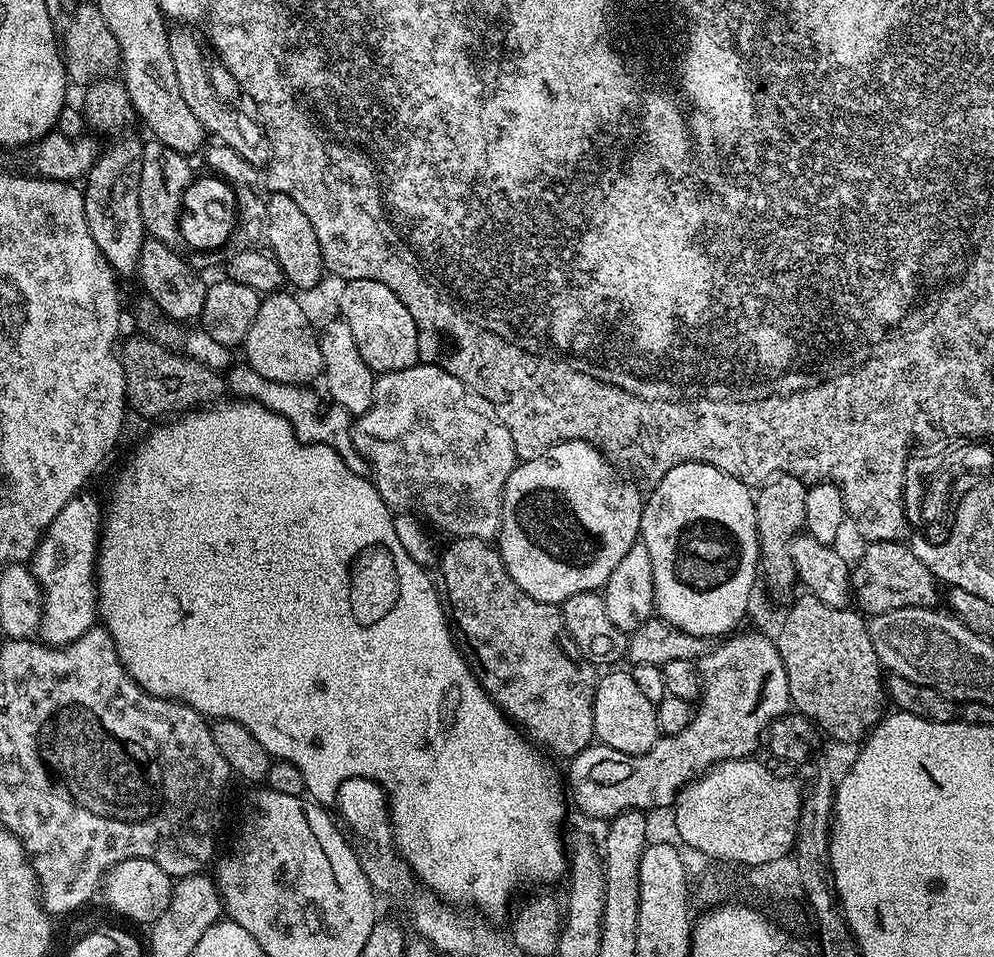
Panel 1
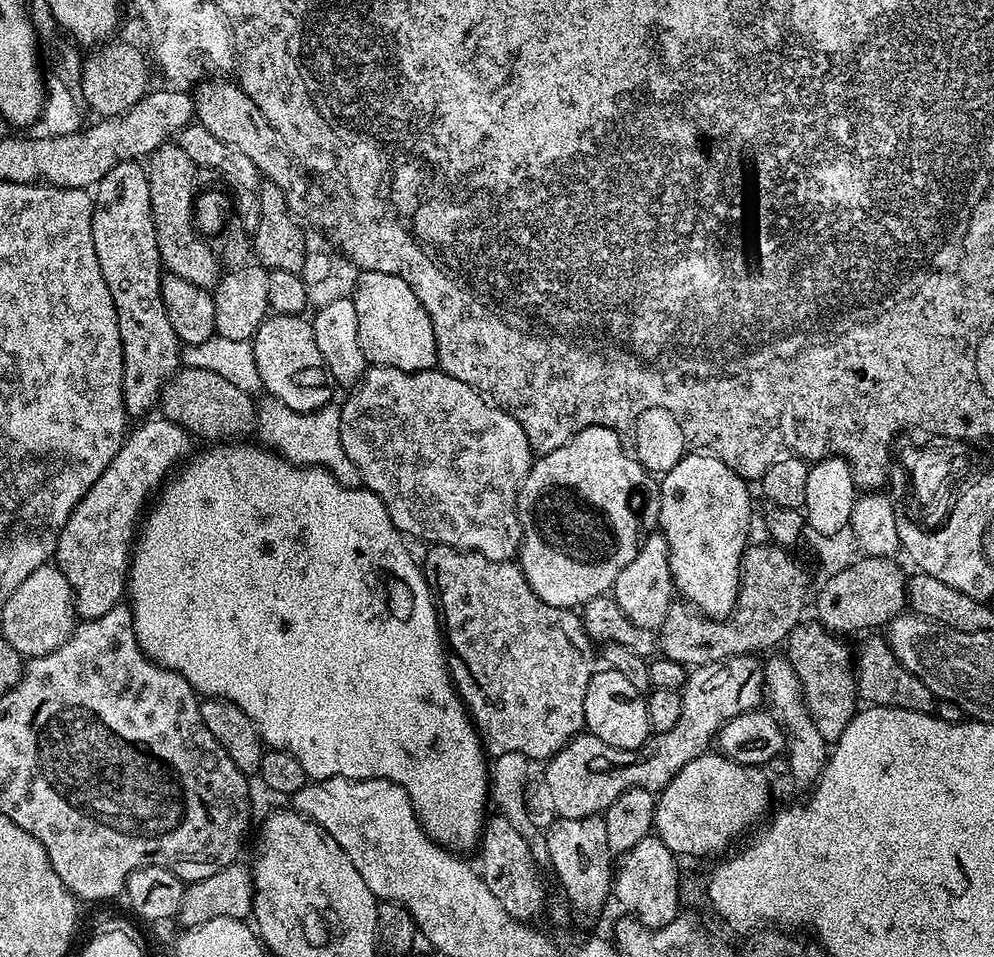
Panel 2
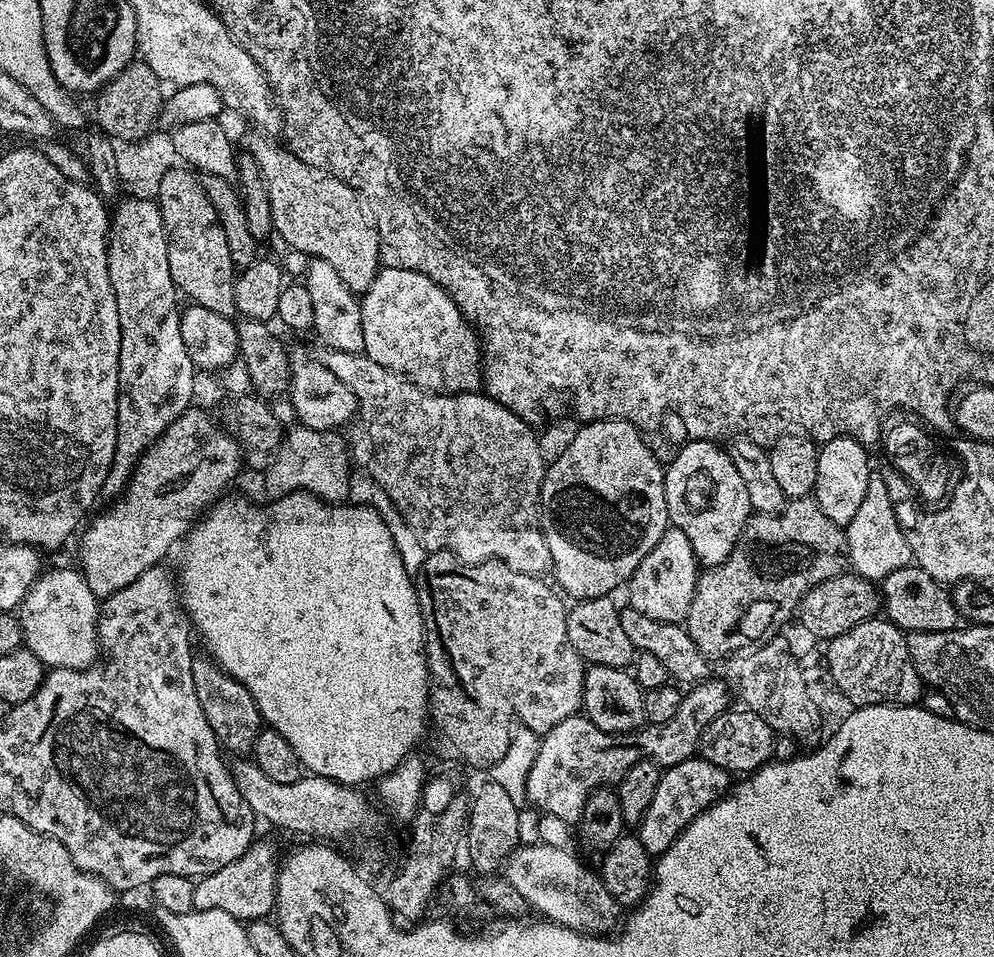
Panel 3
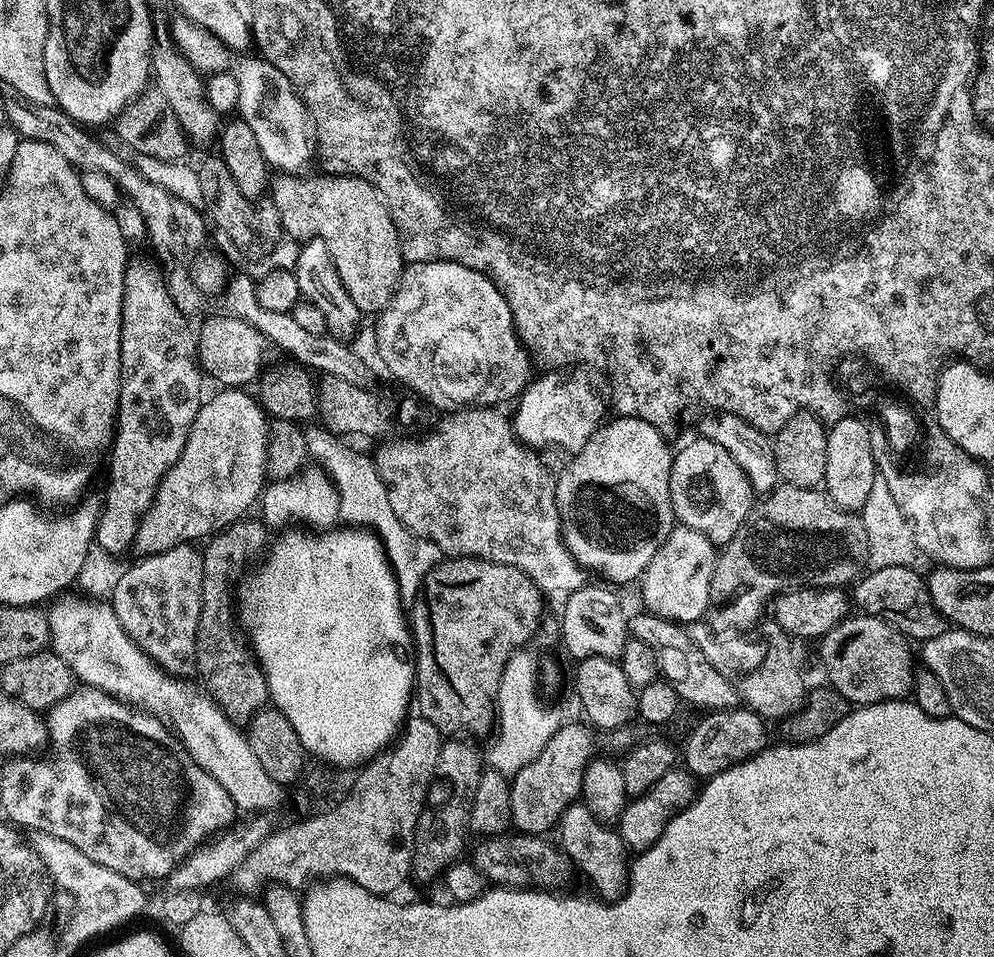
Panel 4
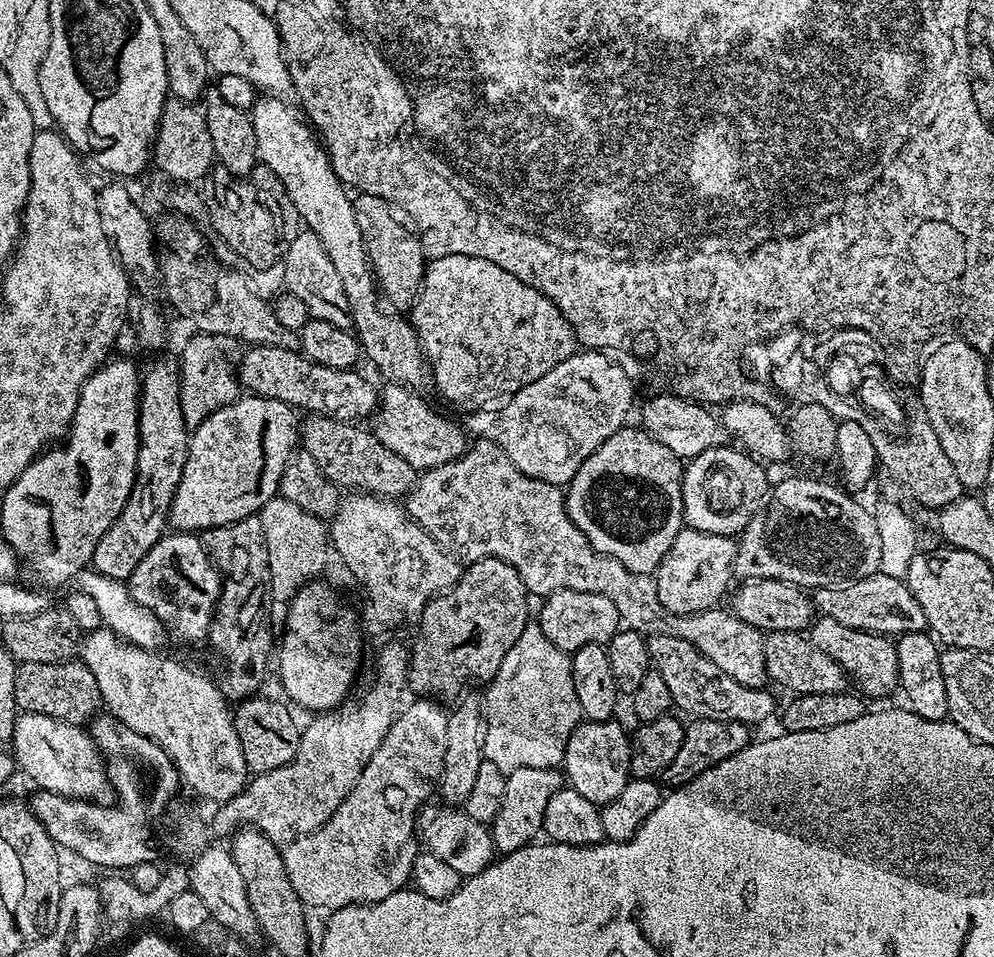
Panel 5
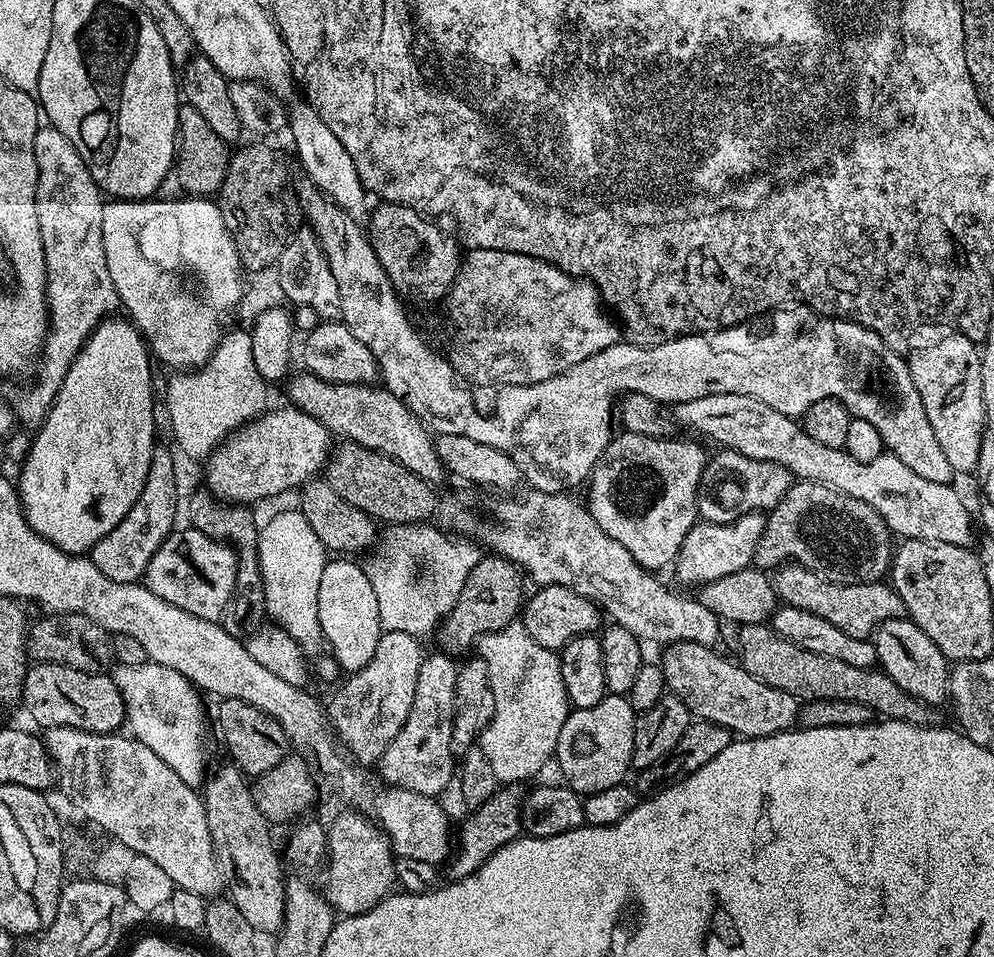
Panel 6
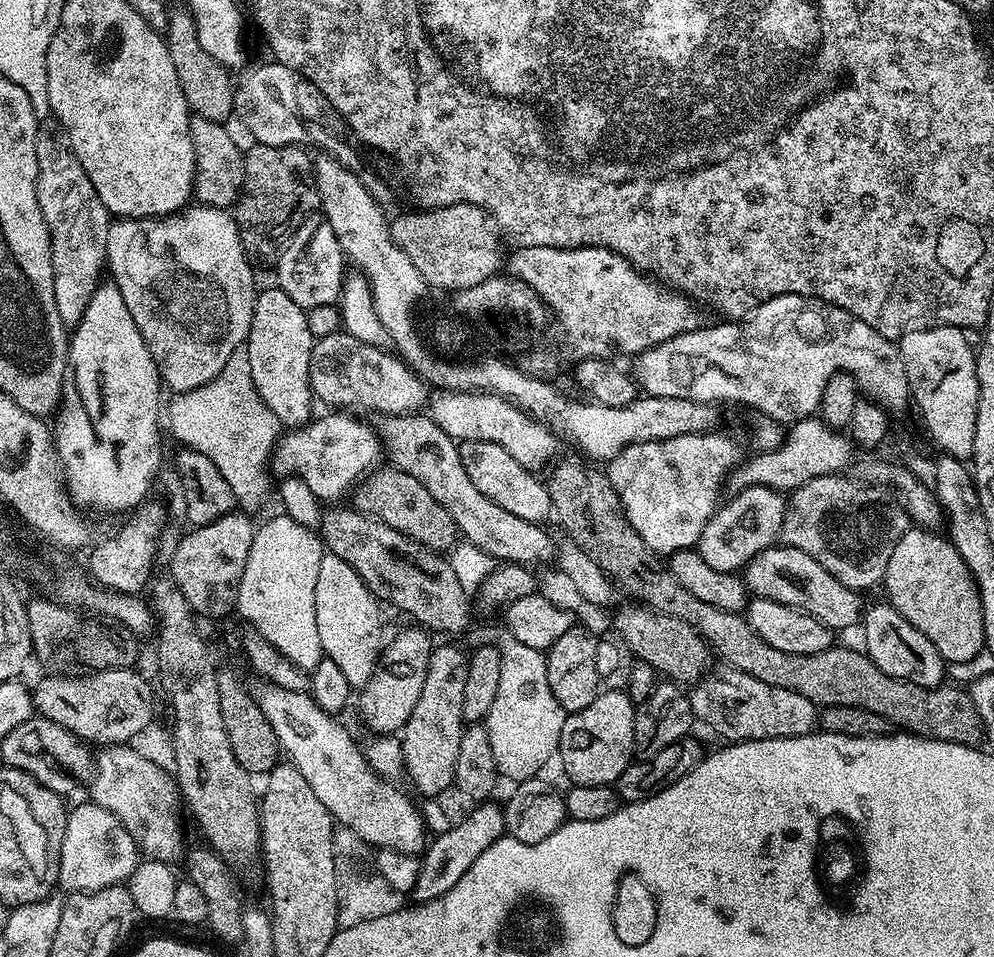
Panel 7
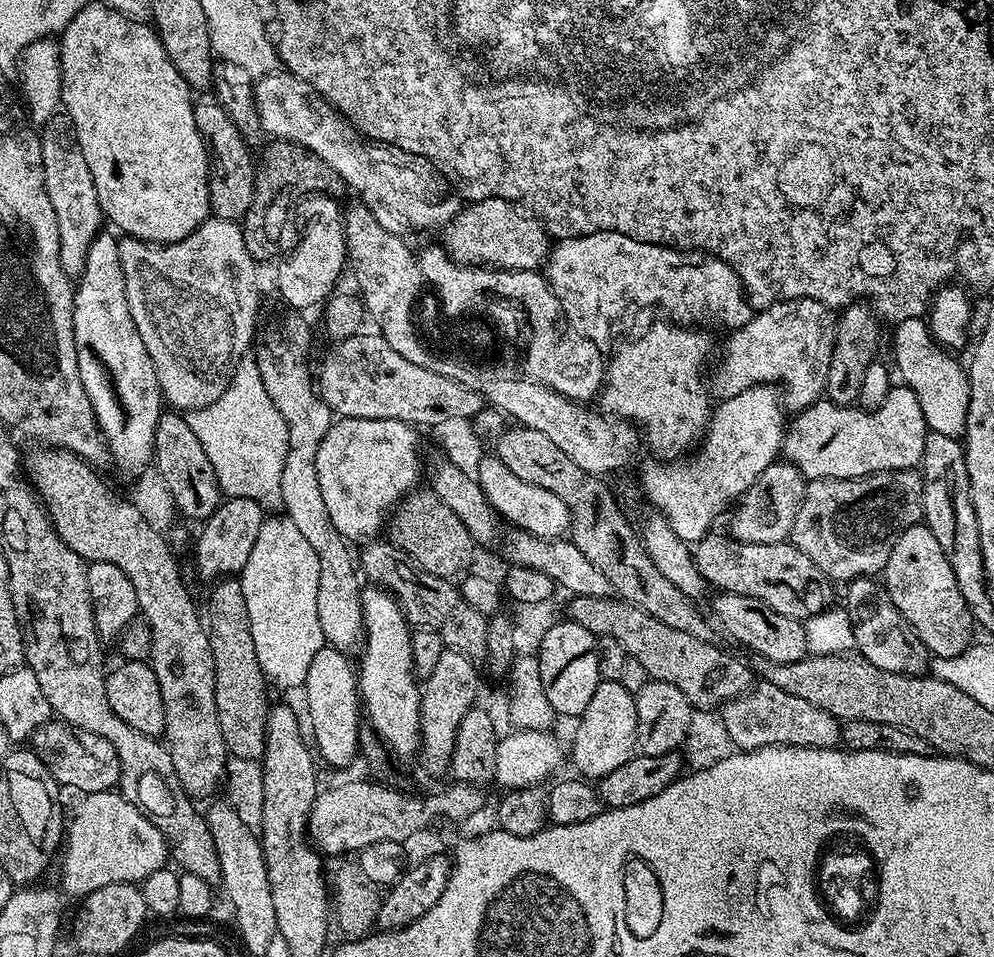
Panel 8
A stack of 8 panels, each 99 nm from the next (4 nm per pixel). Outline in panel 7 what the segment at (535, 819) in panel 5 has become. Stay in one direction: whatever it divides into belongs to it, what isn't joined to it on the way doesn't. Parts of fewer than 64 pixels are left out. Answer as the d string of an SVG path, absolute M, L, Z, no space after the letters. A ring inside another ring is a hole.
M480 802L467 813L462 821L453 823L445 833L437 835L431 843L425 847L419 857L420 869L418 870L418 882L414 882L410 896L413 901L440 900L446 894L446 890L454 890L458 878L482 858L485 850L490 850L494 842L505 835L504 810L499 803Z

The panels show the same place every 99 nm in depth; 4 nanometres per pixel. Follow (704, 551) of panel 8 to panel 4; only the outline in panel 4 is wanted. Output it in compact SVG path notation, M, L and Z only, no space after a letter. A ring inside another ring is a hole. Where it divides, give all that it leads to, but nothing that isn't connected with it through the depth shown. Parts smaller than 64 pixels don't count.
M886 566L861 575L855 581L850 596L861 613L877 616L890 626L897 628L903 636L912 642L923 642L938 638L938 634L949 631L950 625L944 615L934 606L928 593L928 582L923 575L919 576L912 566Z

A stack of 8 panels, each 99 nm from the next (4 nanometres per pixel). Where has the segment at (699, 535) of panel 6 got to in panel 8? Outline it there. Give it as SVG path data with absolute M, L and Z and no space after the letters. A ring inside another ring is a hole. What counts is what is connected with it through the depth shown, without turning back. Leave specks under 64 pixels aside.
M787 462L770 465L757 478L756 484L740 497L732 516L730 535L744 544L783 544L791 537L794 520L804 501L806 478Z

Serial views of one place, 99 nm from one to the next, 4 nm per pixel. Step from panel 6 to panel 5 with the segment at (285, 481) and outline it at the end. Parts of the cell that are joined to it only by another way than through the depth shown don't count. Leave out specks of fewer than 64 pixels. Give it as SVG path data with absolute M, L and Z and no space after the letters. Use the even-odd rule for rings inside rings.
M244 394L234 402L214 410L214 414L205 418L197 428L191 429L188 437L188 461L170 509L171 527L177 532L199 534L207 528L226 526L247 516L257 515L264 504L279 493L280 479L293 459L297 444L298 416L292 405L286 402Z

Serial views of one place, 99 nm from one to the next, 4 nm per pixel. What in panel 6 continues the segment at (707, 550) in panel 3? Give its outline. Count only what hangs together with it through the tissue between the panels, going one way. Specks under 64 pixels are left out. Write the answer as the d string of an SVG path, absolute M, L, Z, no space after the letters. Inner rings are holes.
M729 448L716 450L716 453L713 451L708 457L708 464L704 468L700 485L696 491L696 511L701 521L709 524L729 524L751 512L770 510L783 498L786 490L791 488L793 483L792 473L787 472L785 468L774 462L762 462L758 458L746 458L746 454L738 454Z

